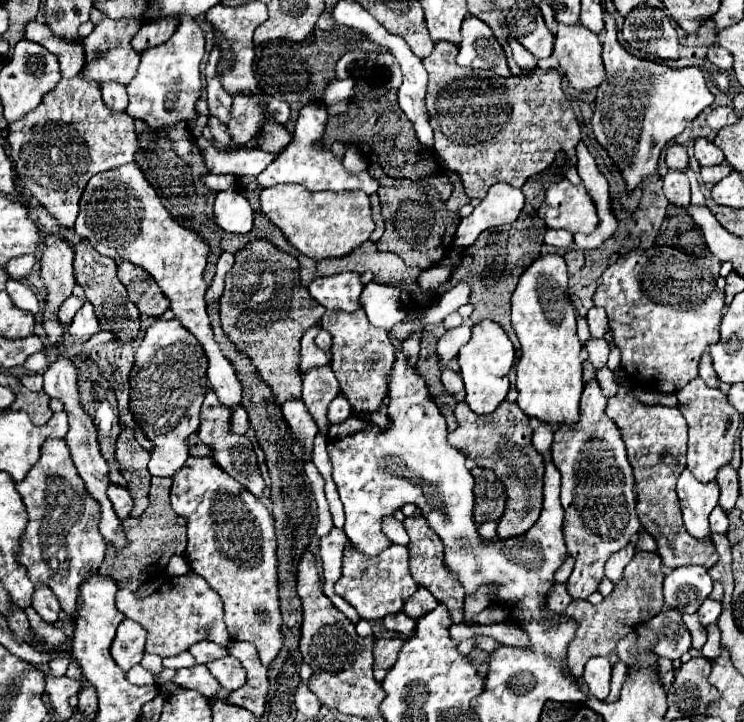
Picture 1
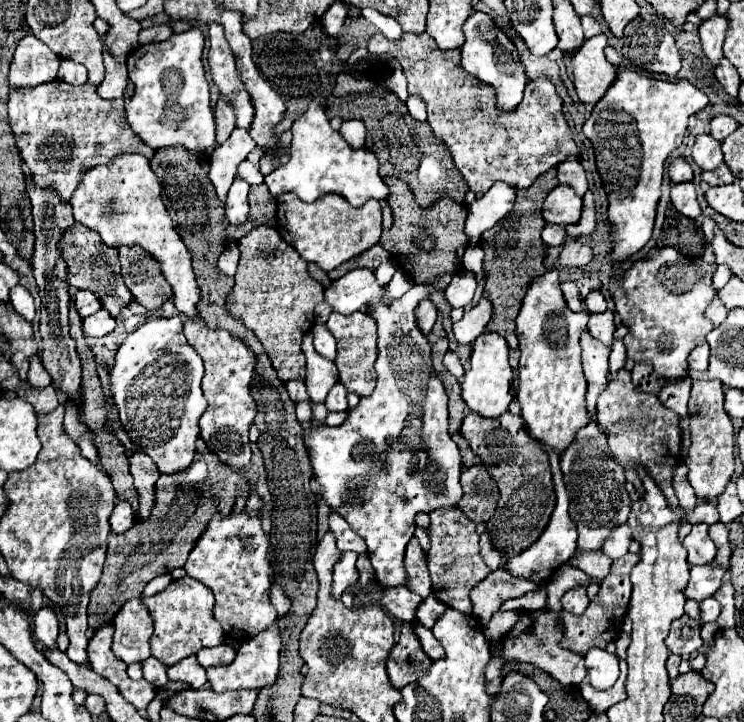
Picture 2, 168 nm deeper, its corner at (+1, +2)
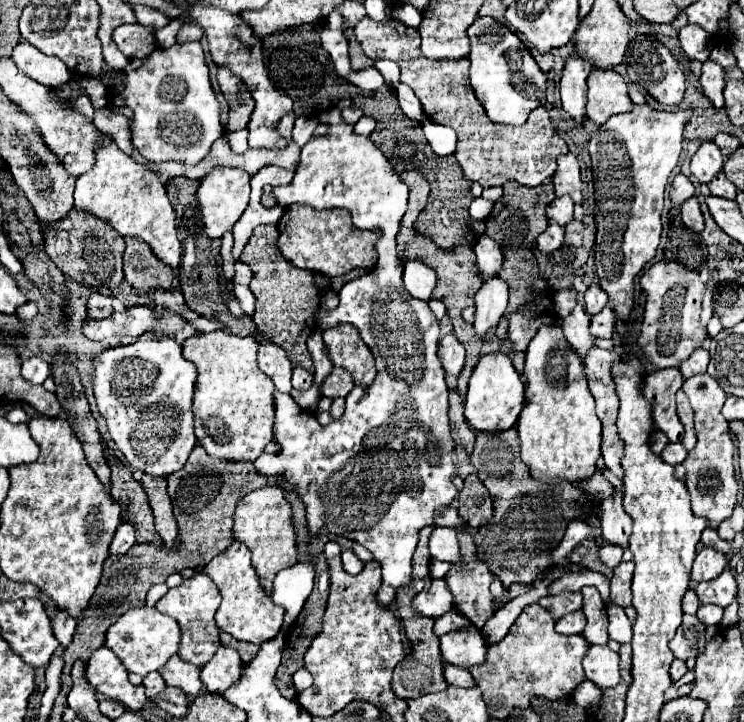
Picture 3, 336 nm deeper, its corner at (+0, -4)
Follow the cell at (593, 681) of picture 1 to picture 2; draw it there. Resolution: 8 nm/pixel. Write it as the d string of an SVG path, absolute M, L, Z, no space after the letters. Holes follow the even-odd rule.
M591 648L585 654L585 668L589 684L597 690L611 688L619 678L619 658L601 648Z

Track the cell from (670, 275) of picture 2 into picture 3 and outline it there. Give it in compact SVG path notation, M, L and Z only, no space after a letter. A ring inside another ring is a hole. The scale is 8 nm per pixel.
M656 262L650 270L644 272L640 286L646 294L646 306L638 346L656 368L680 366L680 362L686 360L696 348L708 342L700 328L702 294L706 286L700 282L698 272L688 270L678 262Z

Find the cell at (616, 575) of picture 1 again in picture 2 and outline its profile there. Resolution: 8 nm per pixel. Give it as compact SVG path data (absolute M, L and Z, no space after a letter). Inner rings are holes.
M623 524L611 532L611 536L605 540L601 552L605 552L605 556L609 556L611 560L617 560L629 552L629 544L631 544L631 530L627 524Z

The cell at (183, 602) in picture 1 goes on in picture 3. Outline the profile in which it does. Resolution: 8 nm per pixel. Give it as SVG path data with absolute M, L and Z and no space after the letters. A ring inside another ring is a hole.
M194 574L192 578L182 580L180 586L170 588L168 594L156 604L156 608L172 618L178 618L178 624L182 628L182 642L180 642L180 650L178 656L186 662L196 664L198 668L202 668L216 652L216 648L220 646L220 638L218 638L218 628L214 622L214 614L220 606L220 592L214 586L214 582L206 576L206 574Z

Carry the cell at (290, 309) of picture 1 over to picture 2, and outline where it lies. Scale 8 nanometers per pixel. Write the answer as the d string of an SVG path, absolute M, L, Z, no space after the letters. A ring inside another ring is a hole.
M253 228L237 246L241 250L241 260L235 274L235 286L227 296L227 310L259 338L281 382L301 380L301 374L305 378L301 340L303 334L313 328L313 310L323 302L323 286L307 274L307 262L275 228Z

